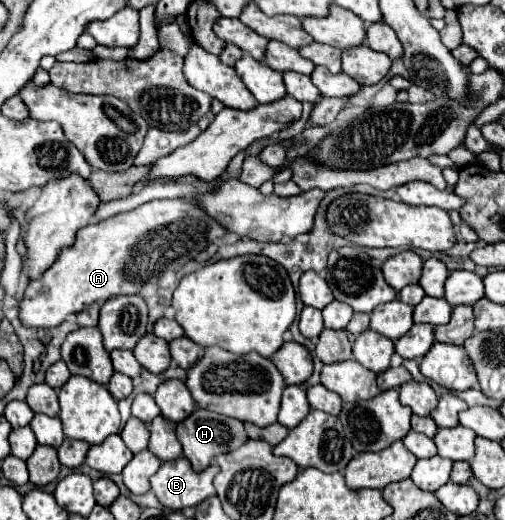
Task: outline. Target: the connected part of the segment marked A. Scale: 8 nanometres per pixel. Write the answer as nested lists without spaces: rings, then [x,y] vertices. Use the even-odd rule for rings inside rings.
[[[195,198],[151,200],[131,212],[115,214],[79,230],[71,248],[63,250],[53,268],[39,280],[31,280],[21,302],[21,322],[27,326],[53,328],[67,314],[77,314],[93,302],[113,296],[139,294],[147,282],[157,282],[163,270],[181,268],[227,230],[207,216]]]

